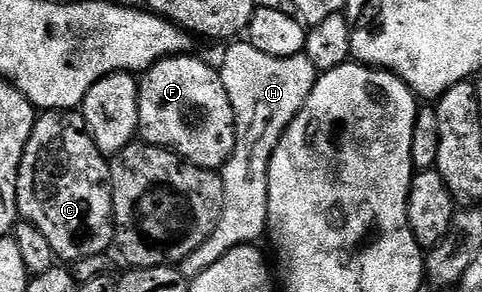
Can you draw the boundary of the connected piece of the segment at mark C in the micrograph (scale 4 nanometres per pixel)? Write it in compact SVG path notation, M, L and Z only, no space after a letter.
M46 110L33 125L17 173L17 212L47 236L62 263L76 264L85 258L105 254L108 246L114 245L113 185L109 182L109 164L110 159L99 152L84 116L77 110Z

